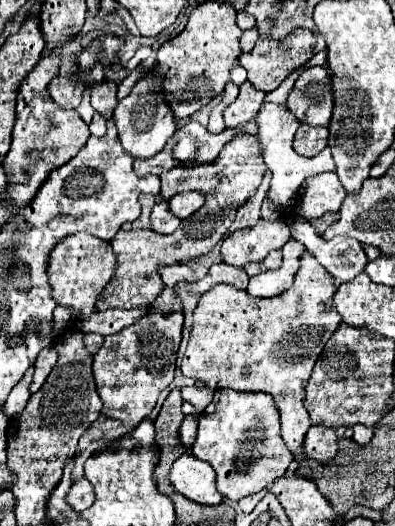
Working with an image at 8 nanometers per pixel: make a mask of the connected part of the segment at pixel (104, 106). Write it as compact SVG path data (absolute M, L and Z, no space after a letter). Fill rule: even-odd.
M104 81L92 89L92 107L106 119L112 117L116 103L116 85L112 81Z

